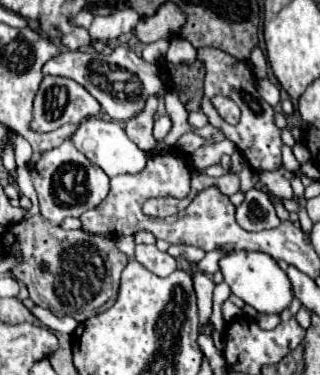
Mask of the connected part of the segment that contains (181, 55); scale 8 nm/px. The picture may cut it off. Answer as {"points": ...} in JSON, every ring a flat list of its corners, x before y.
{"points":[[175,37,175,39,171,39,171,47,169,47,165,59,169,63,191,63,197,59,197,51,193,45,189,45,189,41]]}

